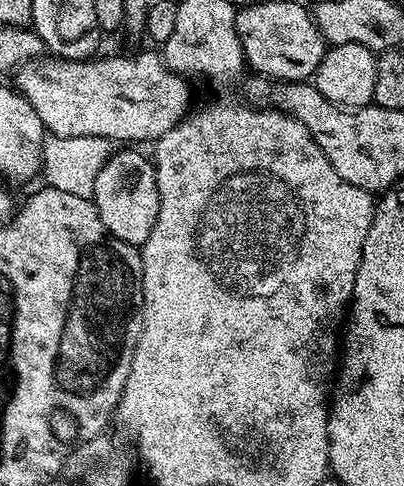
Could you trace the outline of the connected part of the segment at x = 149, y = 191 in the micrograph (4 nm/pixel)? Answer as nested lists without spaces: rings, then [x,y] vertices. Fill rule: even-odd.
[[[113,151],[94,182],[94,194],[91,199],[113,240],[143,246],[146,238],[150,238],[150,230],[154,230],[160,205],[153,161],[149,157],[147,160],[140,152]]]

